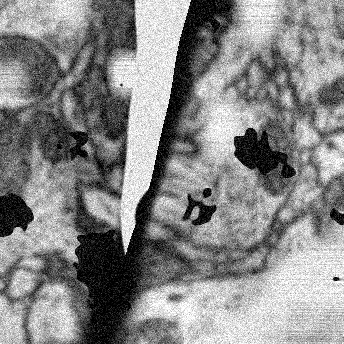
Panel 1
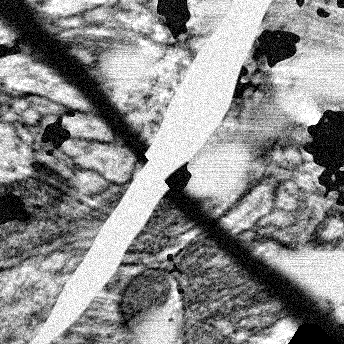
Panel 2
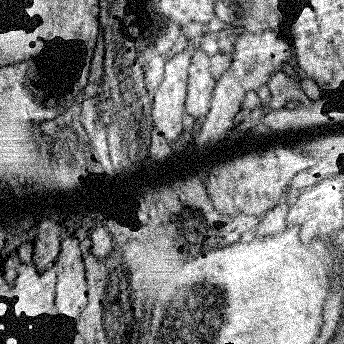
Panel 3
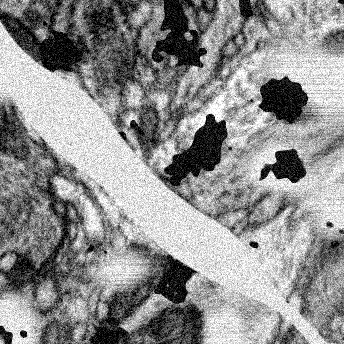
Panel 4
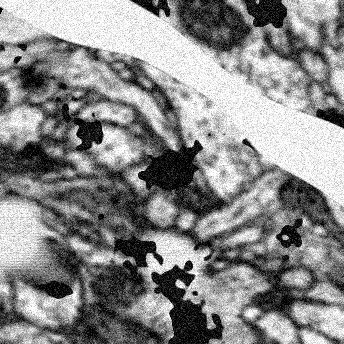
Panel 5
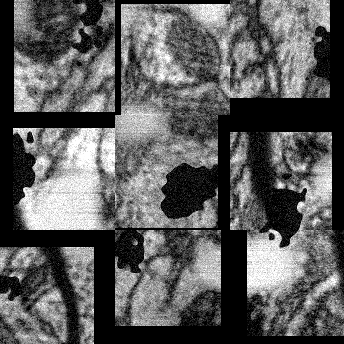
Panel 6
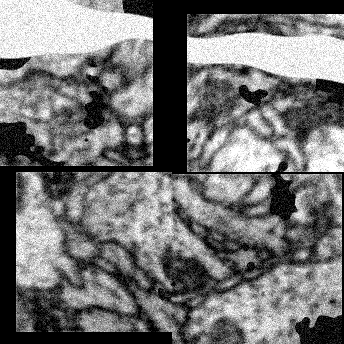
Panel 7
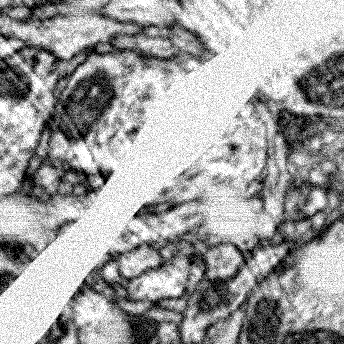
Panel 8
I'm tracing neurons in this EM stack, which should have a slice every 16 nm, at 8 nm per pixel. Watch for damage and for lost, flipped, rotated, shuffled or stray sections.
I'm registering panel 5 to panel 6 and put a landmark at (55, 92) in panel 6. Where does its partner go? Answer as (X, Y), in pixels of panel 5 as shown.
(266, 34)

